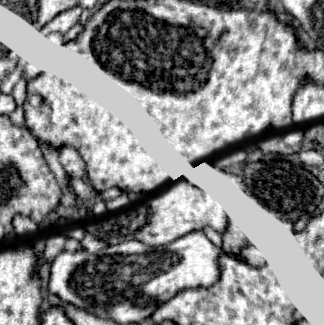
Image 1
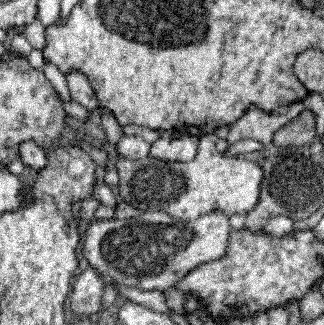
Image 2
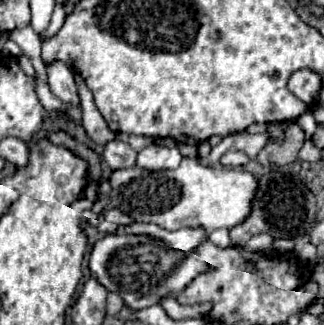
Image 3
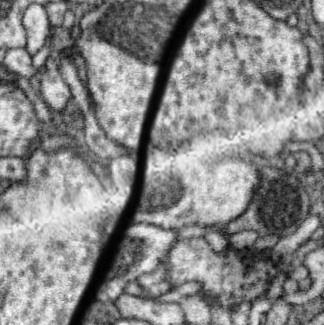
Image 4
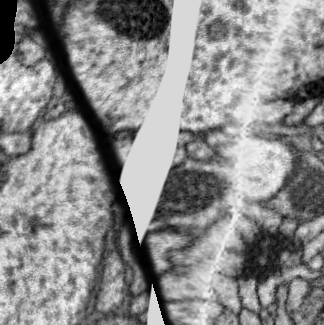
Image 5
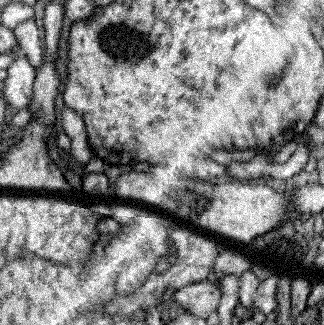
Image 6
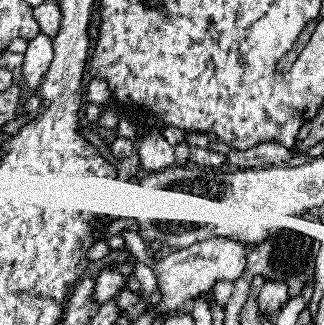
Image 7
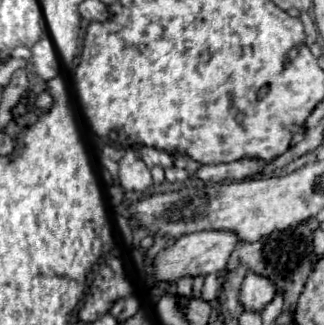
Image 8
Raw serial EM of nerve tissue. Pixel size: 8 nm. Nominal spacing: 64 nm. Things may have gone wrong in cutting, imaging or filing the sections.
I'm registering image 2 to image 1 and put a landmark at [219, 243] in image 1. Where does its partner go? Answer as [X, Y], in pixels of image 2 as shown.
[243, 217]

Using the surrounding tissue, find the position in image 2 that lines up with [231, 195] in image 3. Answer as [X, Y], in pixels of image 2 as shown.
[246, 184]

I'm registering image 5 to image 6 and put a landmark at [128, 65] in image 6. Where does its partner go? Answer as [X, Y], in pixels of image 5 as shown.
[144, 34]

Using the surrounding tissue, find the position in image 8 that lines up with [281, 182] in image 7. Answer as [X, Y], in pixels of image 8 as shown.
[269, 189]

